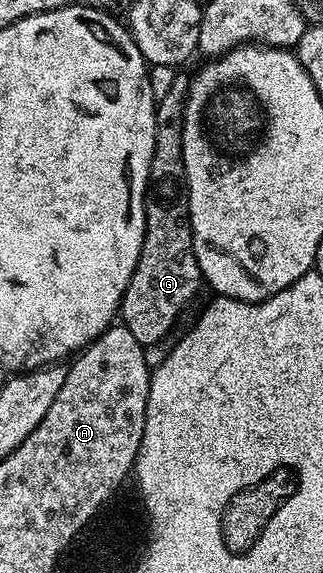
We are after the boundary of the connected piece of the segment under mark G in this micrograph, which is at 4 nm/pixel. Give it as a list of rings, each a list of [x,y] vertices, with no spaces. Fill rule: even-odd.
[[[175,74],[168,93],[156,103],[156,145],[152,153],[150,183],[146,187],[146,224],[144,241],[132,281],[122,298],[121,326],[127,327],[143,347],[150,349],[174,327],[182,310],[194,299],[198,286],[203,286],[202,270],[198,267],[188,205],[188,181],[184,169],[182,122],[186,94],[190,92],[191,76]]]

